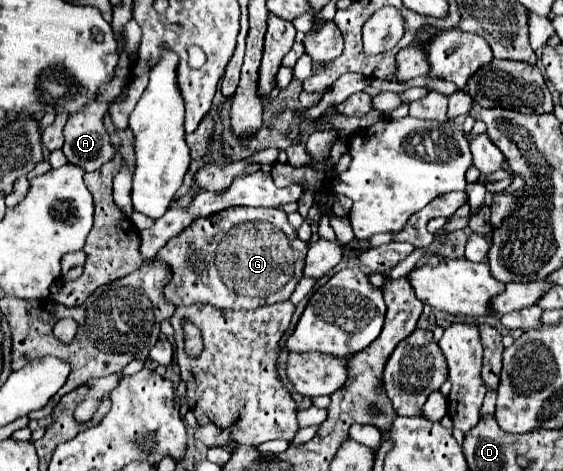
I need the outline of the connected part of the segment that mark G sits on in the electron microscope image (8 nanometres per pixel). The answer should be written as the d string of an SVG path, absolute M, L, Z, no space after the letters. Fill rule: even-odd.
M241 206L241 208L227 208L225 212L219 212L217 216L209 216L209 220L197 220L197 224L193 224L193 226L191 226L189 230L185 230L181 236L169 240L169 244L167 244L165 248L161 248L161 252L157 254L157 258L159 258L161 262L165 262L165 264L171 268L171 272L175 274L175 276L171 278L171 284L165 288L165 296L169 298L169 302L173 302L175 306L189 306L189 304L201 302L201 304L213 304L213 306L217 306L217 308L237 308L237 310L255 310L255 308L265 306L265 304L275 304L275 302L289 300L289 296L293 294L295 286L299 284L299 280L301 280L301 276L303 276L305 256L307 256L307 244L297 238L297 230L287 222L287 214L285 214L283 210L277 210L277 208L245 208L245 206ZM177 274L181 274L181 278L183 278L183 274L185 274L185 278L187 278L187 280L181 280L179 286L177 286L177 278L179 278Z

